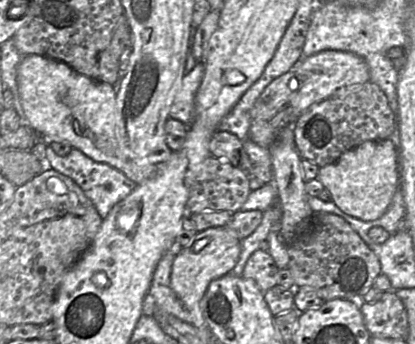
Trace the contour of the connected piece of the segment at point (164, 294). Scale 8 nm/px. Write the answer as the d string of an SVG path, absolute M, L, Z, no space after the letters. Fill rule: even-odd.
M175 242L158 262L149 290L143 301L143 314L153 316L155 311L166 311L183 322L192 324L192 315L171 287L171 271L175 257L182 247Z

